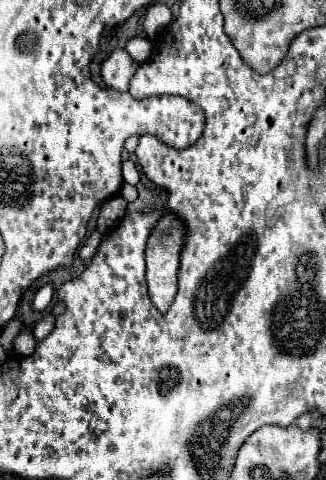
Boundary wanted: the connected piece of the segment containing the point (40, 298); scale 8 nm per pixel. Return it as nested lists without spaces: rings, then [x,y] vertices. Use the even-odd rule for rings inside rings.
[[[46,283],[34,297],[34,311],[44,311],[50,305],[52,295],[54,295],[54,285]]]

